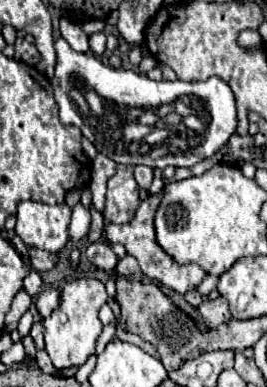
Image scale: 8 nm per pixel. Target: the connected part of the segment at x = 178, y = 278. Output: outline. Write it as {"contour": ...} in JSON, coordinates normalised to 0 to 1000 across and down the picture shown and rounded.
{"contour":[[[588,499],[588,504],[558,504],[513,540],[513,556],[468,576],[468,581],[431,581],[431,576],[408,576],[393,587],[393,612],[408,618],[408,628],[453,628],[483,659],[498,659],[513,674],[521,674],[521,690],[528,700],[573,721],[573,726],[596,726],[610,736],[625,736],[633,747],[663,752],[663,757],[700,757],[700,752],[730,752],[738,736],[768,721],[768,700],[738,685],[738,680],[708,680],[708,685],[663,685],[588,628],[581,628],[581,587],[573,587],[573,561],[581,561],[581,545],[603,525],[603,509],[610,499]]]}

